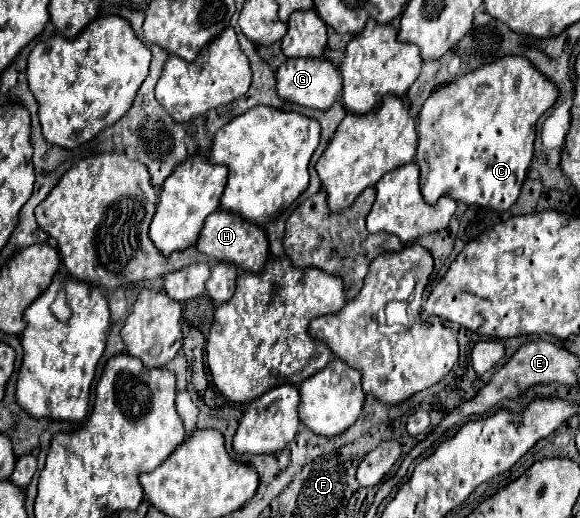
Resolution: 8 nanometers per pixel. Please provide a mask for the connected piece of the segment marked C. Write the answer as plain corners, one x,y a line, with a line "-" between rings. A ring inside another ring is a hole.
504,56
434,90
418,118
416,164
420,166
420,188
424,200
428,204
436,204
438,198
452,196
456,202
476,204
492,210
508,210
520,194
532,160
536,122
548,108
554,106
556,98
558,88
522,56
-
460,186
466,188
466,194
452,194

